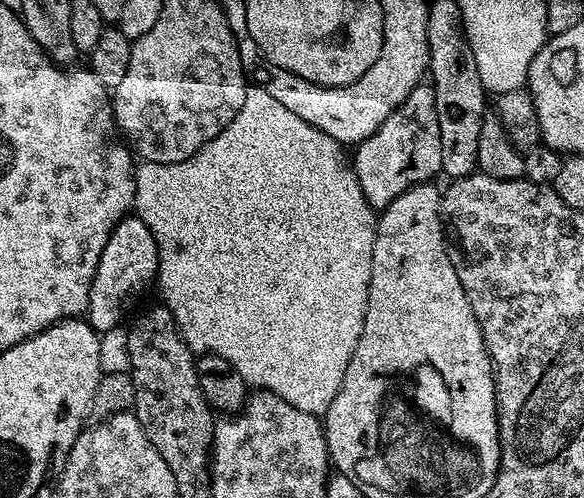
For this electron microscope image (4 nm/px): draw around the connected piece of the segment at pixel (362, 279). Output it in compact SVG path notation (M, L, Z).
M250 84L246 87L246 95L240 104L240 112L200 152L196 152L188 160L176 164L160 164L159 162L139 161L134 167L136 180L136 196L134 210L137 217L148 224L152 236L158 245L157 289L162 289L161 301L174 317L174 325L182 339L190 345L195 355L215 354L224 356L228 364L246 381L247 387L267 390L280 400L288 400L300 412L308 412L315 416L325 415L326 410L336 400L336 392L340 392L340 384L344 380L344 372L348 372L348 360L352 360L352 352L360 340L360 332L364 328L368 288L372 276L372 244L376 233L376 211L364 200L364 192L360 192L360 184L356 180L353 169L342 163L343 143L332 136L320 132L312 124L300 120L296 112L288 112L280 100L268 96L263 86Z

